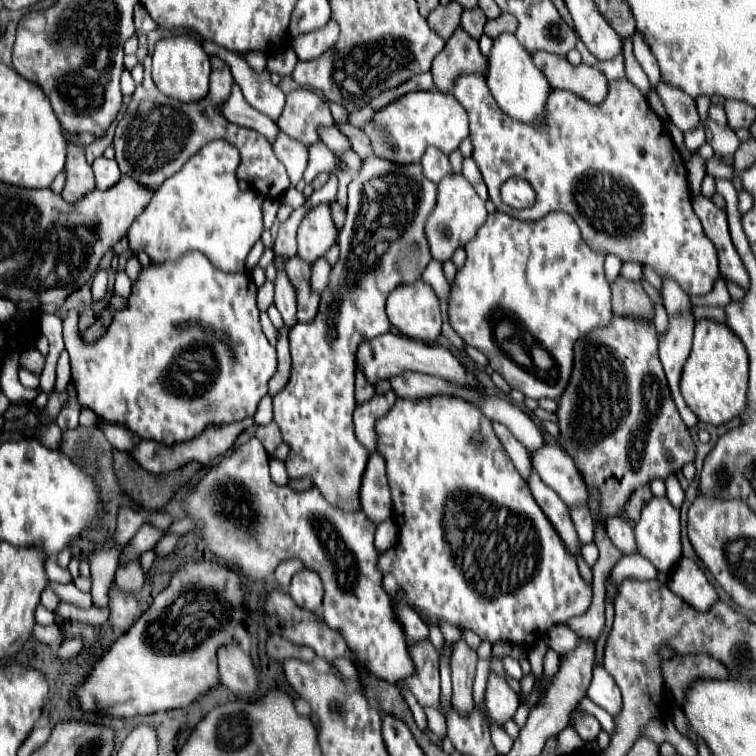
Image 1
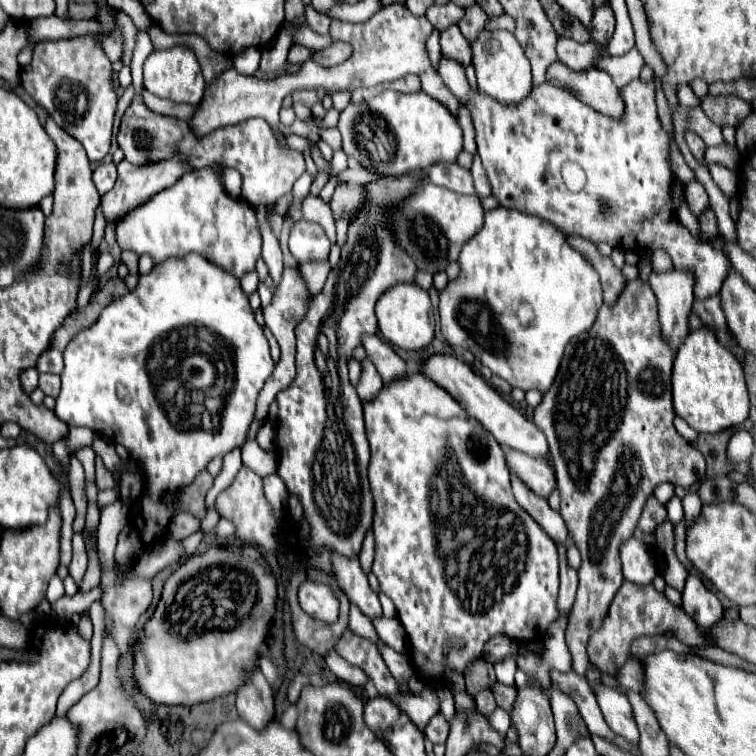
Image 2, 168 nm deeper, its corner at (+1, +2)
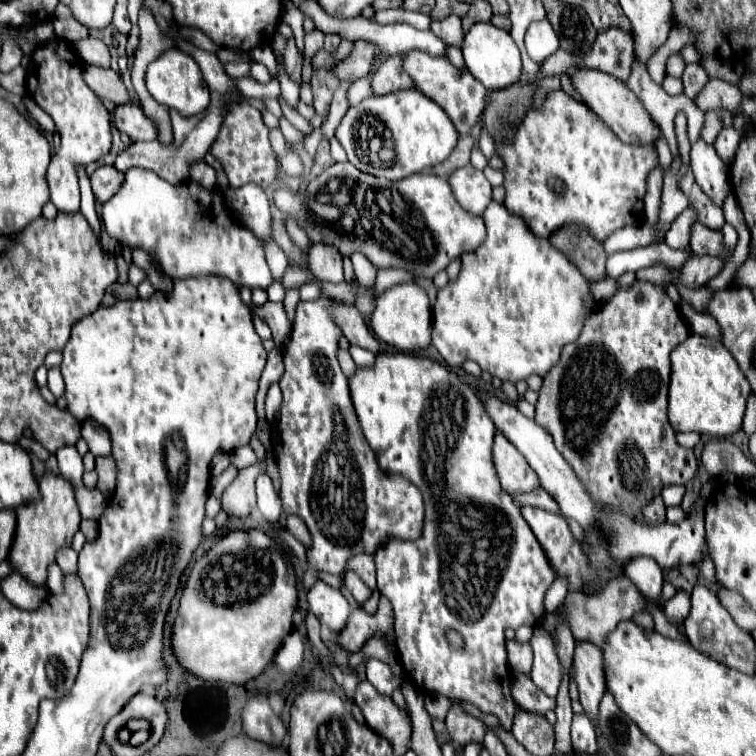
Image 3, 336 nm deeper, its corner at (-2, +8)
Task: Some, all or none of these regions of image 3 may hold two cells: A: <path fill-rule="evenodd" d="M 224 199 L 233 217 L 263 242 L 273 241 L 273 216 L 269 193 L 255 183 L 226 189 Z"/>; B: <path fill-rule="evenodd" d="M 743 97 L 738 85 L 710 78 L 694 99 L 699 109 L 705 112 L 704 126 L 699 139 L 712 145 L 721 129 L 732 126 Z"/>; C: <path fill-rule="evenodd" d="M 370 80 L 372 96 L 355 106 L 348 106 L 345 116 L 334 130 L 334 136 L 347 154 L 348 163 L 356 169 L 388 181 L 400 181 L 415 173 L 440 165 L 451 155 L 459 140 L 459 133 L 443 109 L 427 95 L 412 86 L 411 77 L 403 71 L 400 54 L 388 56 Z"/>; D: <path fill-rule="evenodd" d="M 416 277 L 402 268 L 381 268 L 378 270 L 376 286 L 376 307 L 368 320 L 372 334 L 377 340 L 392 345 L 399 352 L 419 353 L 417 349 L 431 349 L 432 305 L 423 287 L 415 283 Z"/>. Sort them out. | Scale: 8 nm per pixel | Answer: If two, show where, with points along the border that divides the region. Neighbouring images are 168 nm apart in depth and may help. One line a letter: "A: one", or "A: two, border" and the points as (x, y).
A: one
B: two, border (705, 112), (721, 108), (728, 110), (734, 115)
C: two, border (411, 85), (408, 89), (394, 90), (387, 94), (372, 96)
D: two, border (414, 282), (398, 282), (377, 295)

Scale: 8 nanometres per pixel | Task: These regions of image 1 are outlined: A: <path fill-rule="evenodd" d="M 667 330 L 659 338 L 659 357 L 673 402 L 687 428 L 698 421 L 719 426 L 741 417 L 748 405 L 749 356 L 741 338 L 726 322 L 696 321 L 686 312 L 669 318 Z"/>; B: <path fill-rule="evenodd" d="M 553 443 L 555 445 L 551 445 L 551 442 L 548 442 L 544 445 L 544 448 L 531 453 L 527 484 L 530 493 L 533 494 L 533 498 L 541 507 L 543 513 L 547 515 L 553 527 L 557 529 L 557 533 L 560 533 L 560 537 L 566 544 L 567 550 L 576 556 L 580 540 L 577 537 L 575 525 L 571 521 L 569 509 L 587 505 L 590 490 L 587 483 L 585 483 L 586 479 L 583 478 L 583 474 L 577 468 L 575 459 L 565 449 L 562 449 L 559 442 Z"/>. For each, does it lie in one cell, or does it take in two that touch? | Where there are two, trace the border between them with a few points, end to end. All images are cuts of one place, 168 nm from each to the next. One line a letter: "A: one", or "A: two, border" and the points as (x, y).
A: two, border (696, 321), (693, 326), (690, 351), (681, 369), (679, 387), (683, 400), (698, 420)
B: two, border (531, 462), (538, 476), (570, 507)

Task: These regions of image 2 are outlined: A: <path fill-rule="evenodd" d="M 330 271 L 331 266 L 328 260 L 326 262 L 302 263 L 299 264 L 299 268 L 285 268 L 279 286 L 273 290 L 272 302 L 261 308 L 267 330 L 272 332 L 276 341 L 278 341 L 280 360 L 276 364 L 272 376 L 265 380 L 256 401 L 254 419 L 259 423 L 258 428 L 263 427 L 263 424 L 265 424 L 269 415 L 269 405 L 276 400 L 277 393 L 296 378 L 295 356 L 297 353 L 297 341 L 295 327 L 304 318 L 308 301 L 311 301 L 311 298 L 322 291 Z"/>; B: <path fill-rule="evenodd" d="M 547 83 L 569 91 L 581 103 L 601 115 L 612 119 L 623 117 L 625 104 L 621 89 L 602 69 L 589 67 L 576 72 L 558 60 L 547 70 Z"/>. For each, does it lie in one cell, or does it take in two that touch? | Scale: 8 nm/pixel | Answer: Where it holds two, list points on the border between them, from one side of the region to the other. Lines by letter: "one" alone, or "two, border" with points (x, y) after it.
A: two, border (299, 268), (300, 278), (311, 297)
B: one

